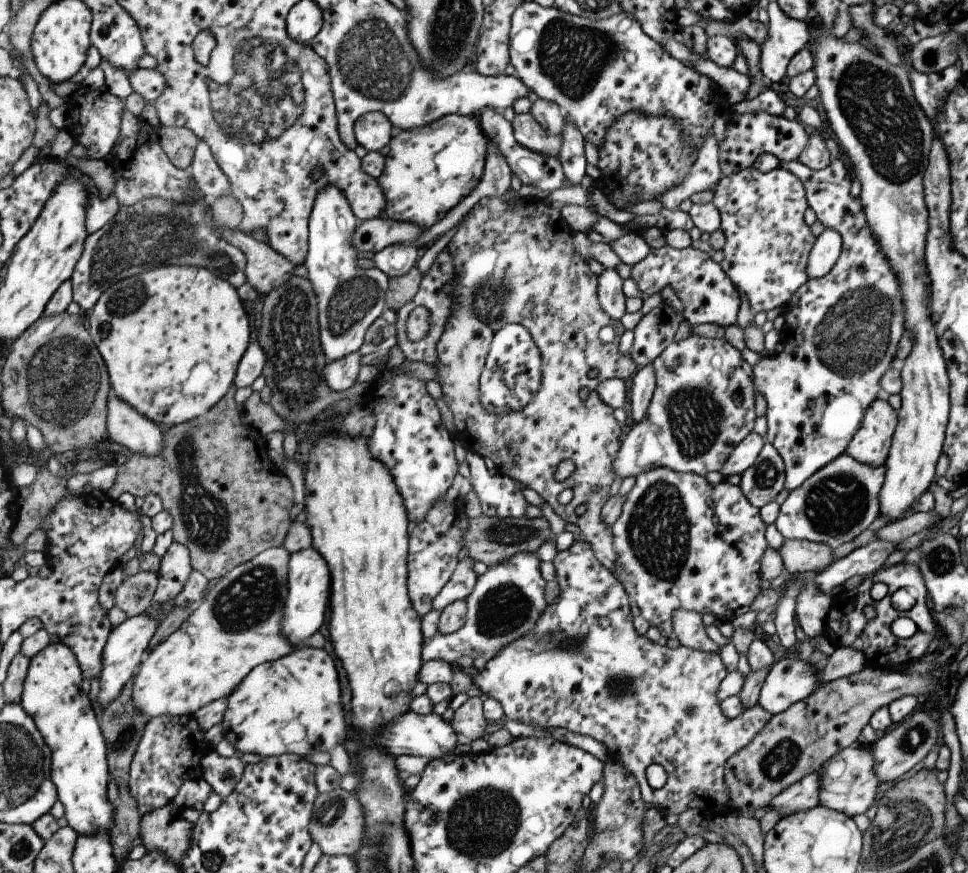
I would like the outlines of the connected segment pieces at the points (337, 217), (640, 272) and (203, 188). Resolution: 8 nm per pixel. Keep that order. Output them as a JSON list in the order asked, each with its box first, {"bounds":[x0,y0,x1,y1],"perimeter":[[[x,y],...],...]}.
[{"bounds":[302,184,390,360],"perimeter":[[[332,184],[318,192],[309,216],[309,247],[302,274],[312,282],[318,298],[319,336],[327,360],[340,360],[360,350],[366,331],[387,308],[390,277],[379,268],[364,269],[356,264],[360,254],[352,246],[352,236],[357,219],[344,192]]]},{"bounds":[631,244,740,328],"perimeter":[[[667,244],[662,248],[651,248],[650,254],[631,268],[631,278],[642,294],[652,296],[656,292],[662,292],[670,284],[670,288],[682,301],[682,314],[690,326],[710,323],[727,328],[737,324],[740,309],[739,292],[722,266],[708,253],[692,247],[676,250]]]},{"bounds":[188,140,231,200],"perimeter":[[[203,140],[198,141],[198,146],[188,169],[198,184],[198,190],[211,200],[224,198],[231,195],[231,184],[224,171],[218,166],[210,146]]]}]

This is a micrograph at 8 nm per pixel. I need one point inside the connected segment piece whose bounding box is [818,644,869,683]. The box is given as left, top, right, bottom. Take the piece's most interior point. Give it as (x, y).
(845, 661)

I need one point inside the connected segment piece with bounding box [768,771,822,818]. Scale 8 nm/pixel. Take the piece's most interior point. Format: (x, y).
(801, 796)

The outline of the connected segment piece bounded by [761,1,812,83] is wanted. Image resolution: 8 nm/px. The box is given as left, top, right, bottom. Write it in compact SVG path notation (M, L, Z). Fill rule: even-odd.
M778 3L768 5L768 35L761 47L761 68L767 81L778 82L786 75L791 58L806 46L812 34L810 20L786 16Z

